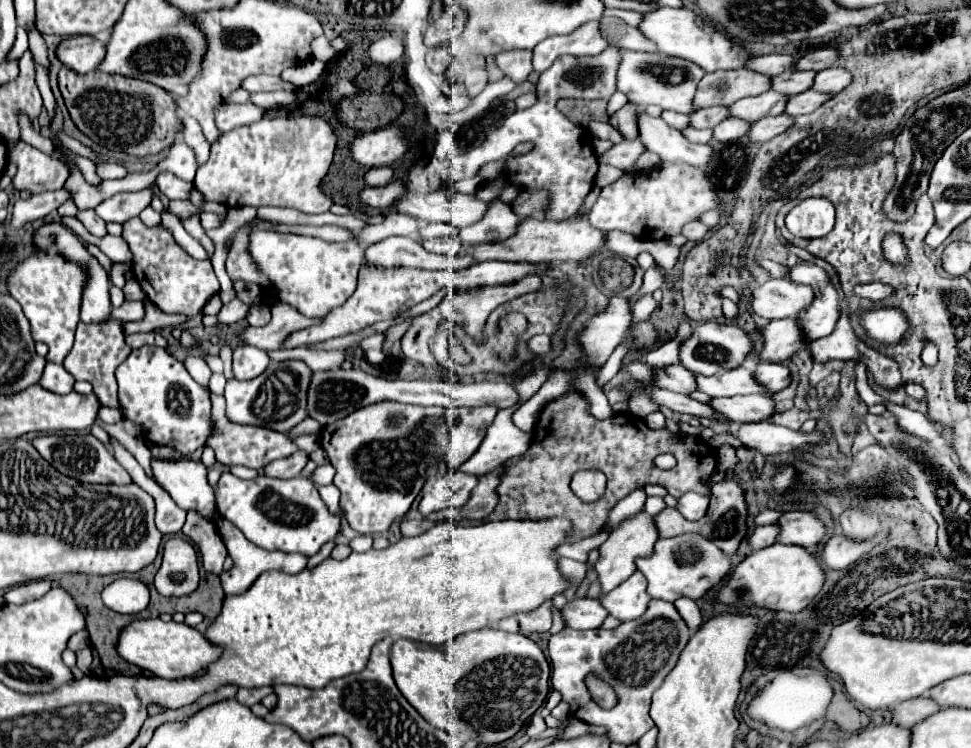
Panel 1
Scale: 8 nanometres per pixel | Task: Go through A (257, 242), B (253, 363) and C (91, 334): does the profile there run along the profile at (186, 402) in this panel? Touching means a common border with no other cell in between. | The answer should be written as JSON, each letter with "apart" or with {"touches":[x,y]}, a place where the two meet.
{"A":"apart","B":"apart","C":{"touches":[116,380]}}

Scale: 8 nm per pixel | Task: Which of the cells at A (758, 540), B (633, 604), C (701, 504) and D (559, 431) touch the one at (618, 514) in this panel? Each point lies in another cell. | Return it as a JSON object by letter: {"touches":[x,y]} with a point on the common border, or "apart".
{"A":"apart","B":"apart","C":"apart","D":{"touches":[617,502]}}

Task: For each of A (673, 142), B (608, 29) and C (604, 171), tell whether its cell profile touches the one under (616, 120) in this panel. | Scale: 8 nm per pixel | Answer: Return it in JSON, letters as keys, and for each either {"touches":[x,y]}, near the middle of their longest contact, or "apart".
{"A":{"touches":[636,123]},"B":"apart","C":"apart"}

